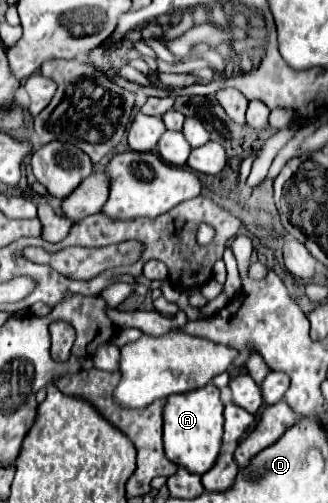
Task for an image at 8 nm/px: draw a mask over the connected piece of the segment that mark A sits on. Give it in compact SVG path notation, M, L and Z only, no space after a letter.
M209 383L197 391L179 393L165 399L163 409L163 443L169 461L189 469L191 473L203 475L215 463L221 453L223 437L223 403L219 399L219 389Z

